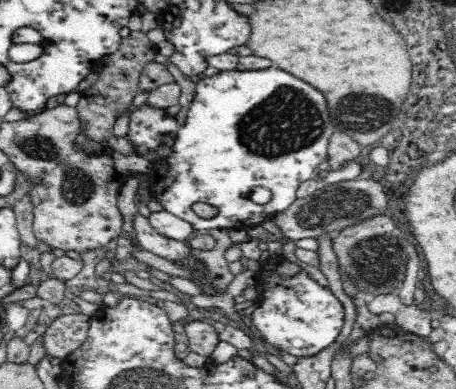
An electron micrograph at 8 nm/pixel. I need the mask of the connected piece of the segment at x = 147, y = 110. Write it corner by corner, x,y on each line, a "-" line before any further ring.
149,105
132,113
126,139
132,144
135,154
142,156
146,151
155,151
159,157
172,151
175,135
180,127
174,116
166,116
165,110

